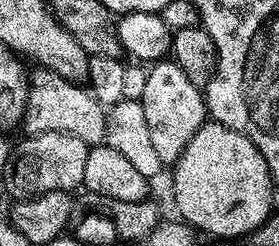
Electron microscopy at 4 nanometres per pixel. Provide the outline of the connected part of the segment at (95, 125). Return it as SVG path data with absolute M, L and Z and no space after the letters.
M37 67L36 73L31 73L28 76L28 101L24 107L24 119L22 121L22 128L25 128L25 133L37 136L43 132L61 132L62 134L74 134L74 138L82 138L82 142L86 142L89 146L93 144L103 144L104 135L106 134L106 109L103 104L99 104L96 99L92 96L91 91L87 87L81 86L79 83L62 78L56 72L52 72L49 68Z

